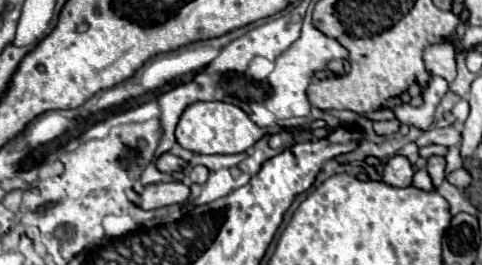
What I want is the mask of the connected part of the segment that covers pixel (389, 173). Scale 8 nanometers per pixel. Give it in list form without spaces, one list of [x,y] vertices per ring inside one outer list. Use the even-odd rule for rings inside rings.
[[[401,155],[391,157],[383,169],[383,181],[393,187],[409,187],[413,175],[415,175],[413,165],[409,163],[407,157]]]

